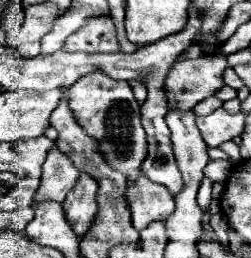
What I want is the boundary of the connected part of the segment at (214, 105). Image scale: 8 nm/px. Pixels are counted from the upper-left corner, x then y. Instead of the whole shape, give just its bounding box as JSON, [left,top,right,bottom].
[195,97,223,115]

